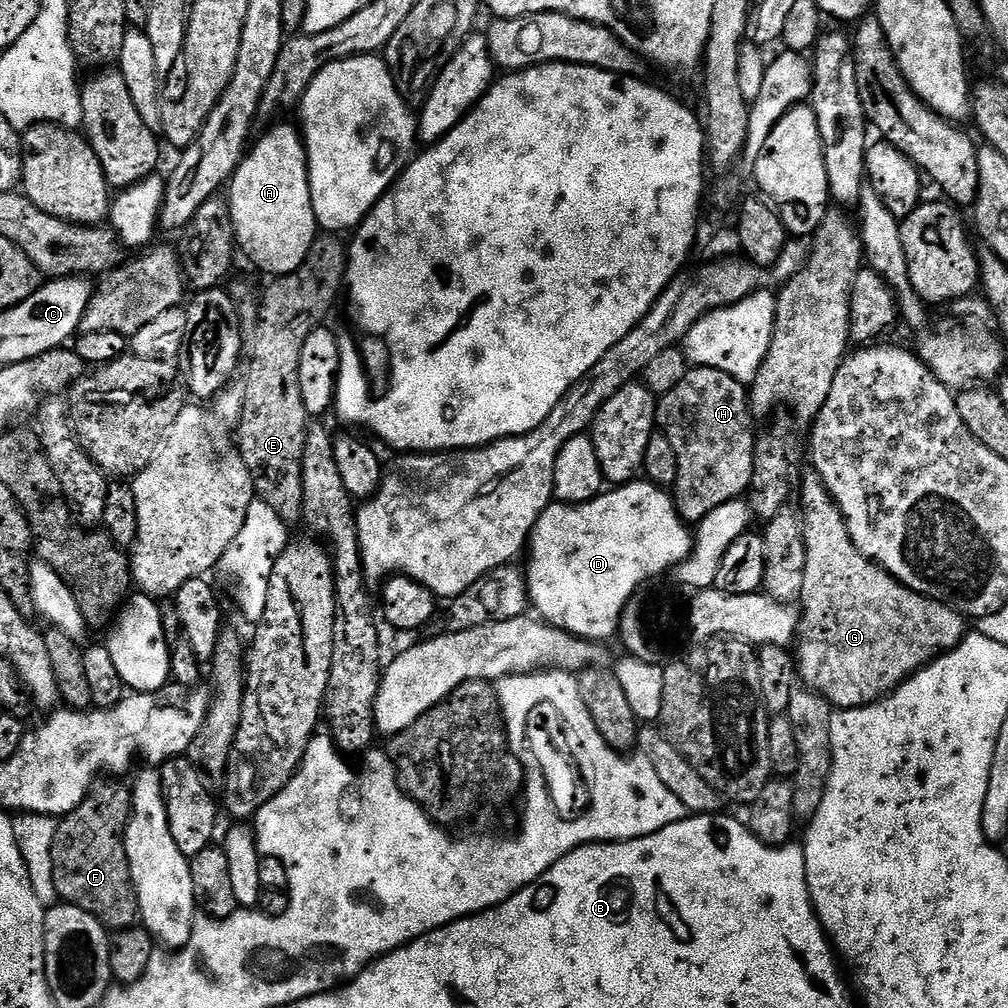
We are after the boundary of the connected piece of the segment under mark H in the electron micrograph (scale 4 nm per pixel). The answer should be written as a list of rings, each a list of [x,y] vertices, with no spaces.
[[[689,367],[686,378],[670,394],[659,397],[656,426],[670,438],[674,454],[678,454],[674,499],[676,512],[685,524],[695,526],[718,506],[747,493],[752,484],[758,439],[752,423],[749,389],[717,368]]]

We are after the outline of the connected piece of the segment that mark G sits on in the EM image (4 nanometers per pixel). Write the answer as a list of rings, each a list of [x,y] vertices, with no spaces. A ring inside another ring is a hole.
[[[805,475],[798,488],[799,496],[806,542],[806,578],[798,601],[798,643],[794,648],[798,676],[813,692],[826,697],[833,709],[865,708],[896,691],[919,668],[958,647],[966,635],[966,620],[953,608],[899,584],[884,568],[864,557],[854,546],[844,515],[832,503],[819,476]]]

